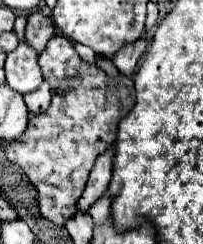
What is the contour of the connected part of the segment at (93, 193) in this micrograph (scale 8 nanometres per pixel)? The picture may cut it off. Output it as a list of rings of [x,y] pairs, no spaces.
[[[108,149],[104,155],[100,155],[96,159],[94,169],[88,179],[88,185],[78,201],[78,211],[88,213],[88,209],[106,193],[110,177],[112,177],[112,159],[114,159],[114,149]]]

